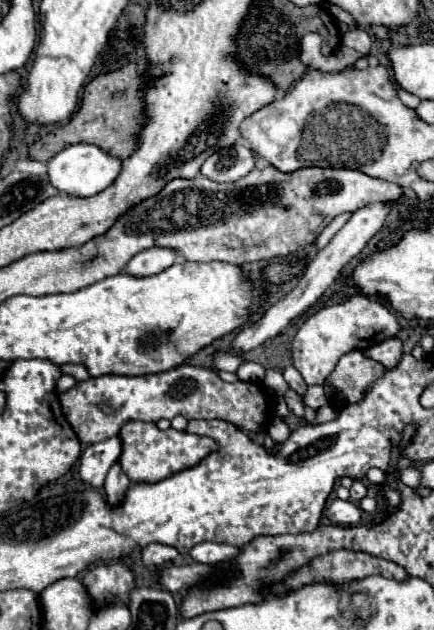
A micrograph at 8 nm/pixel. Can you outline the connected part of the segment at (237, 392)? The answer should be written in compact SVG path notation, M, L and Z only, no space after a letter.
M180 365L176 369L144 375L144 377L124 377L124 375L102 375L96 379L86 379L84 383L60 393L60 405L66 421L72 425L80 443L98 443L118 435L126 421L158 421L184 415L186 419L224 419L234 423L244 431L266 431L266 411L268 393L262 383L234 381L226 383L218 377L214 369Z

